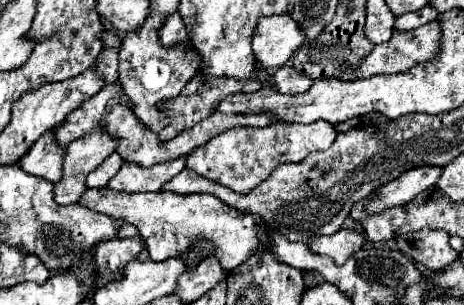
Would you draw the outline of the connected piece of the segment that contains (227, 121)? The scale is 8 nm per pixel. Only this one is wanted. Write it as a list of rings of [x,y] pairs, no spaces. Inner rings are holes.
[[[114,81],[114,83],[106,83],[98,93],[96,97],[90,97],[88,101],[84,101],[84,105],[80,105],[80,109],[76,109],[72,113],[72,117],[68,117],[62,125],[58,125],[54,129],[54,135],[56,135],[56,143],[66,149],[72,141],[76,139],[82,139],[86,133],[94,131],[96,127],[102,127],[108,135],[116,137],[118,141],[118,147],[116,147],[116,153],[122,157],[122,161],[126,163],[136,163],[140,167],[152,167],[152,165],[158,165],[158,163],[164,163],[164,161],[172,161],[176,157],[182,157],[186,153],[190,153],[194,147],[200,147],[204,145],[206,141],[210,141],[212,137],[228,131],[228,129],[234,129],[234,127],[262,127],[262,125],[272,125],[276,123],[276,115],[274,113],[234,113],[234,115],[224,115],[224,113],[218,113],[214,111],[212,115],[208,115],[204,121],[196,123],[192,129],[184,129],[182,133],[178,133],[174,139],[170,141],[160,141],[158,135],[148,129],[126,105],[108,105],[110,99],[118,97],[122,93],[122,85],[120,81]]]

